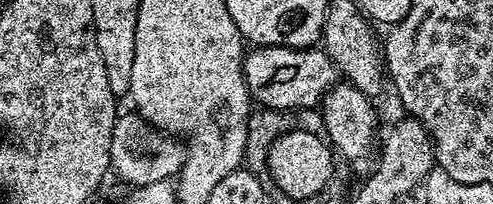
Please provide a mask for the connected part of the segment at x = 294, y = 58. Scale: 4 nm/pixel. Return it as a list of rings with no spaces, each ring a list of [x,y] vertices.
[[[289,46],[255,47],[244,55],[244,75],[248,92],[257,107],[291,112],[319,107],[324,95],[338,81],[336,66],[323,48],[291,50]]]

